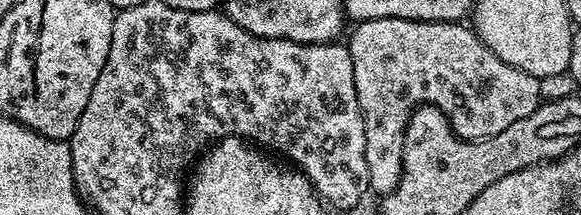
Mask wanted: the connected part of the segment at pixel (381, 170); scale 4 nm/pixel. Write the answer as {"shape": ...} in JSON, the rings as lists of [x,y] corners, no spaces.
{"shape":[[[378,18],[377,20],[365,20],[354,27],[356,30],[351,34],[349,49],[353,60],[353,84],[357,84],[357,100],[365,120],[365,164],[369,164],[369,184],[371,190],[376,195],[391,194],[393,188],[401,180],[403,171],[403,133],[407,130],[407,122],[411,114],[418,106],[435,106],[448,120],[451,121],[451,130],[457,138],[492,138],[497,136],[497,132],[505,132],[509,124],[514,124],[517,120],[525,120],[529,112],[533,112],[539,107],[541,97],[539,94],[540,79],[529,76],[529,72],[521,72],[521,68],[513,68],[513,64],[505,64],[485,43],[475,35],[474,29],[470,25],[459,22],[422,22],[421,20],[405,20],[404,18]]]}

